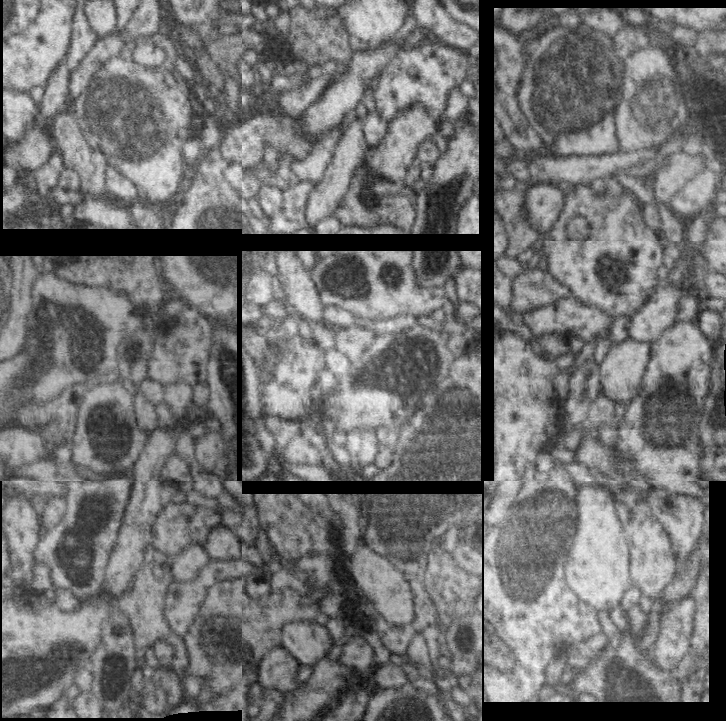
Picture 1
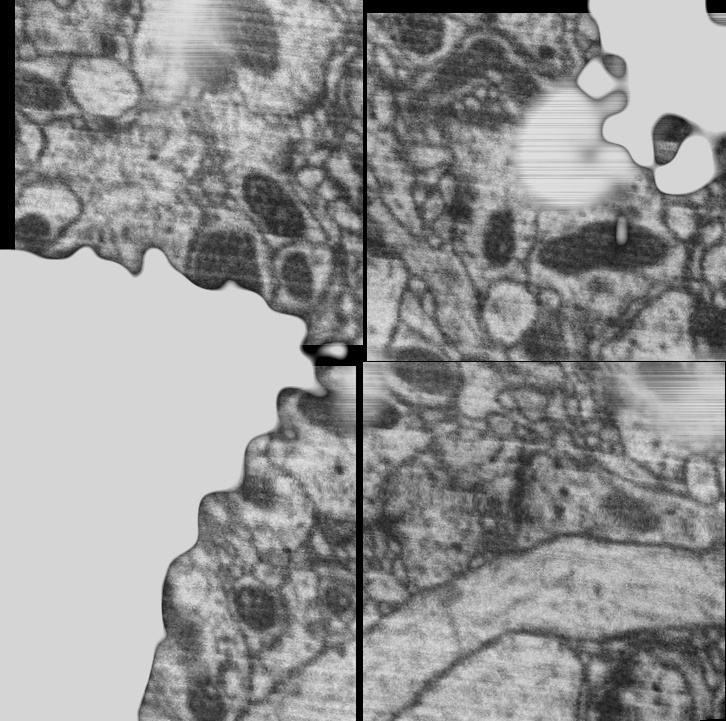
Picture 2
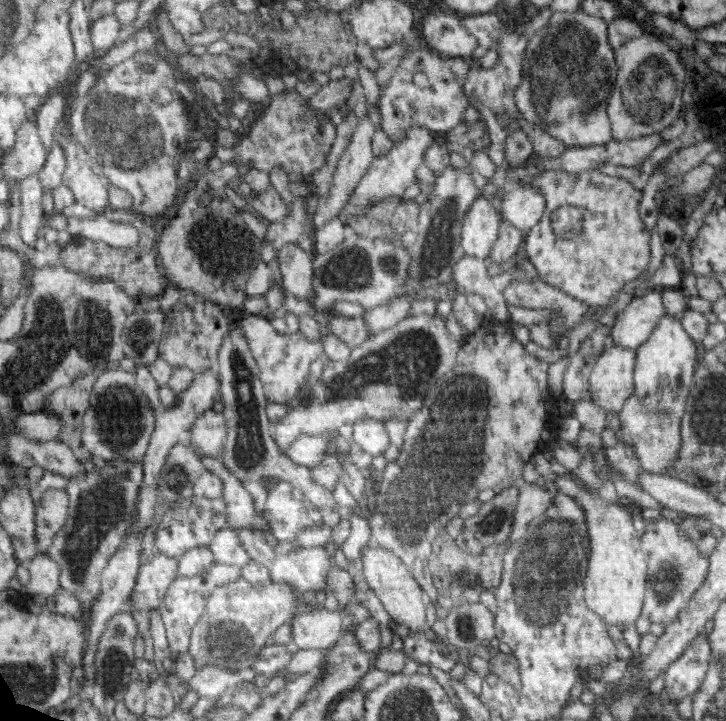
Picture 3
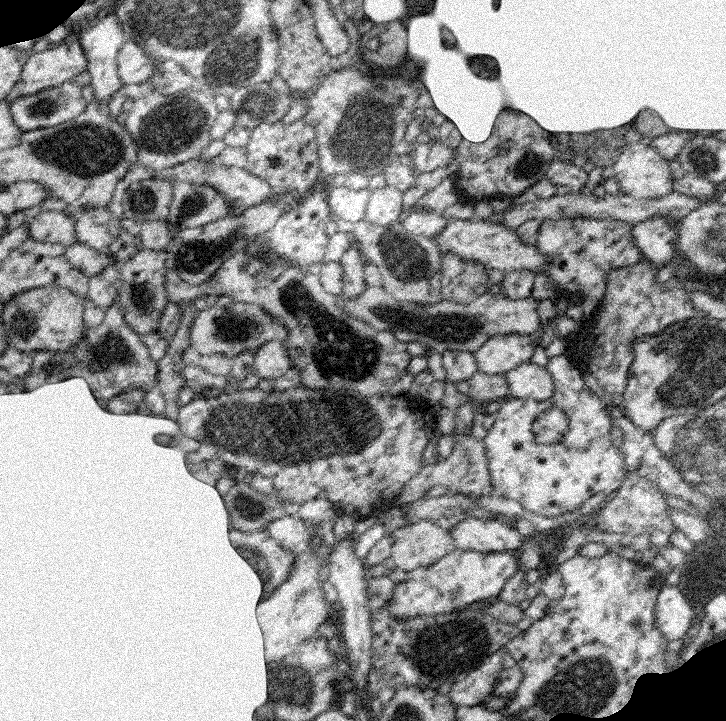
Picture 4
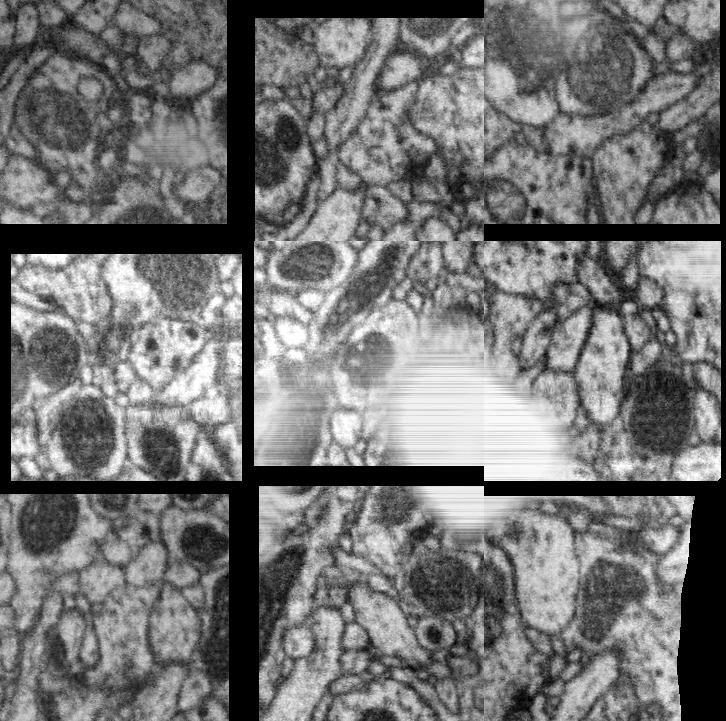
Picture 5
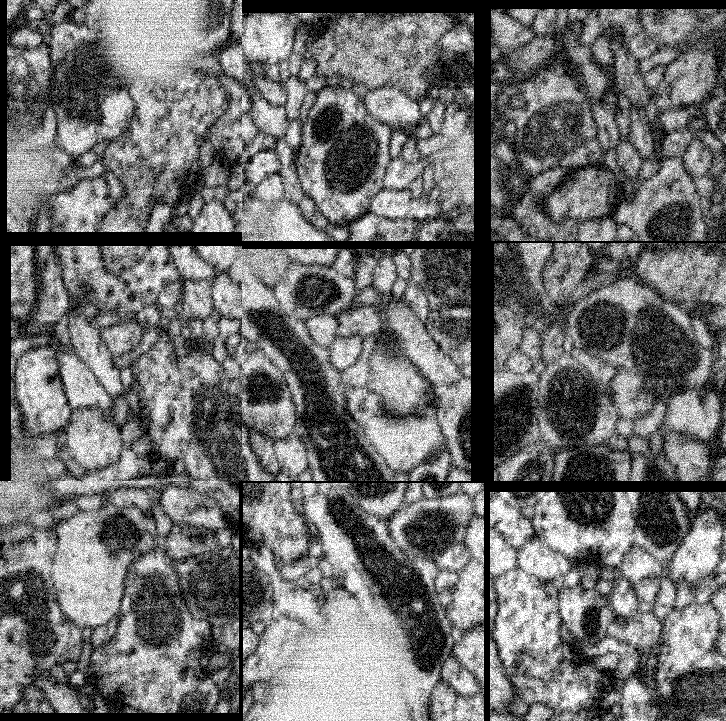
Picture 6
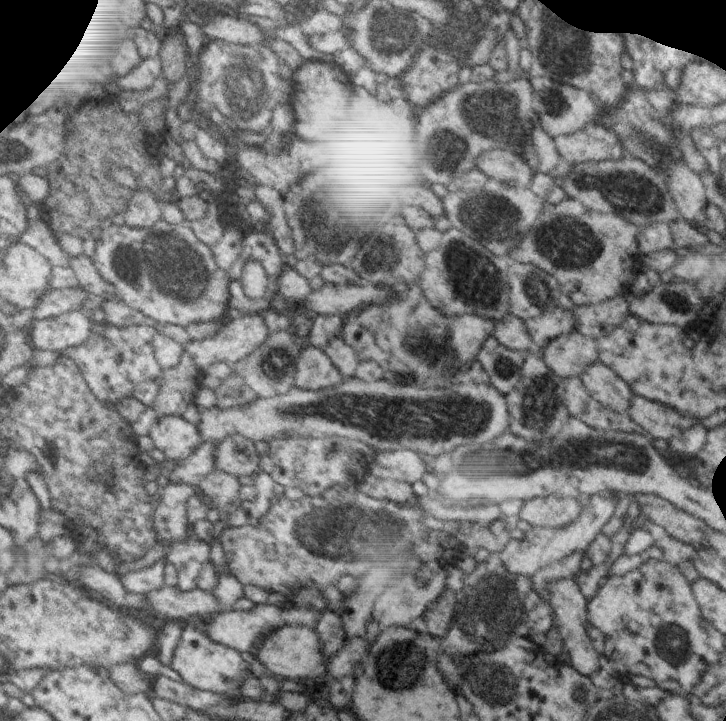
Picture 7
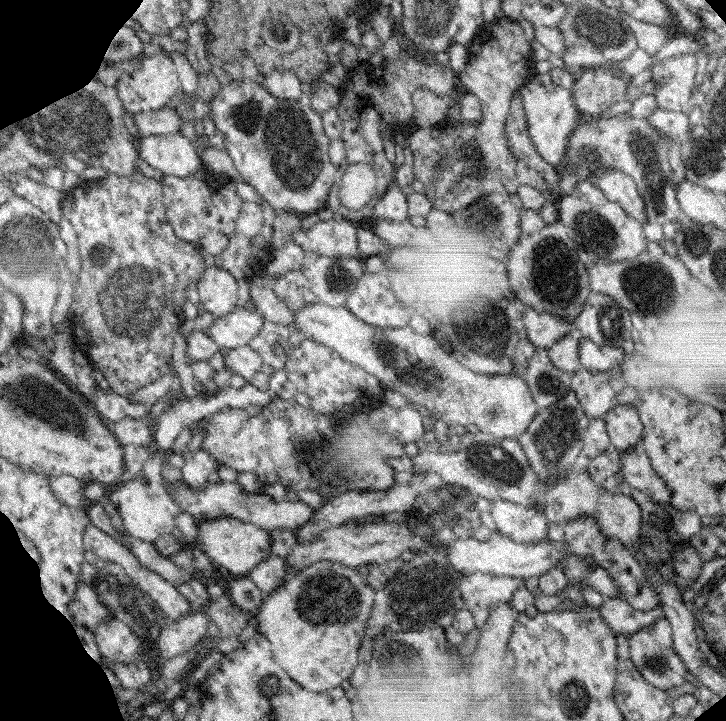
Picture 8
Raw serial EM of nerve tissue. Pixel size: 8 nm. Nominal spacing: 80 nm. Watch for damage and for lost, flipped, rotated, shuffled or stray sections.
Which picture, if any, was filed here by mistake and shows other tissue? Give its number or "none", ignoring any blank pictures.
2

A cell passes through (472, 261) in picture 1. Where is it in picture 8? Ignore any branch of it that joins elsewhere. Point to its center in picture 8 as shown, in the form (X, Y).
(218, 291)

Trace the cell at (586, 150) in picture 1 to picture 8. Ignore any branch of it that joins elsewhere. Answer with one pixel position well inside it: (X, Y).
(23, 250)

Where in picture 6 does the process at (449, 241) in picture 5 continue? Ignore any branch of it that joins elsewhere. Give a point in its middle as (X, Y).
(197, 299)

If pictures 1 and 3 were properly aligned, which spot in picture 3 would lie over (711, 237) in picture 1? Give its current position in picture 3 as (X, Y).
(701, 229)

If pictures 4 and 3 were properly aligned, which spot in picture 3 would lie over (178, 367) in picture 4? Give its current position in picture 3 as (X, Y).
(340, 523)

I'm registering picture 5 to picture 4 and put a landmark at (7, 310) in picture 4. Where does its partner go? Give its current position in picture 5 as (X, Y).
(150, 665)

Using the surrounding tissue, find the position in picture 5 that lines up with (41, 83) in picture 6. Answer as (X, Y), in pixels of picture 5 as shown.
(570, 48)

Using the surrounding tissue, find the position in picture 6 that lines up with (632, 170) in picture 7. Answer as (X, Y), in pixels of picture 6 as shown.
(678, 507)

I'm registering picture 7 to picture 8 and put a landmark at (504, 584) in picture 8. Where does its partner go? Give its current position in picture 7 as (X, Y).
(559, 571)

